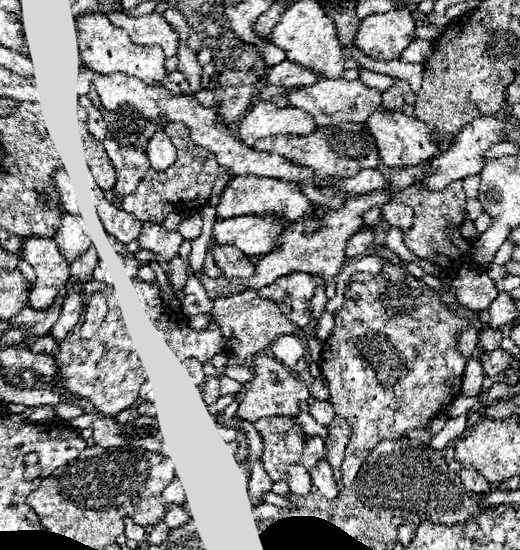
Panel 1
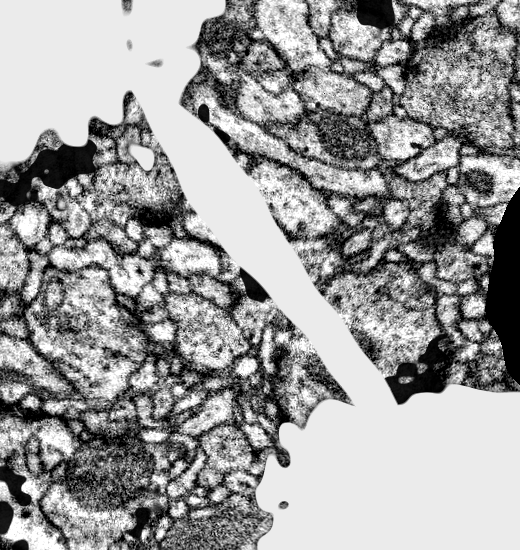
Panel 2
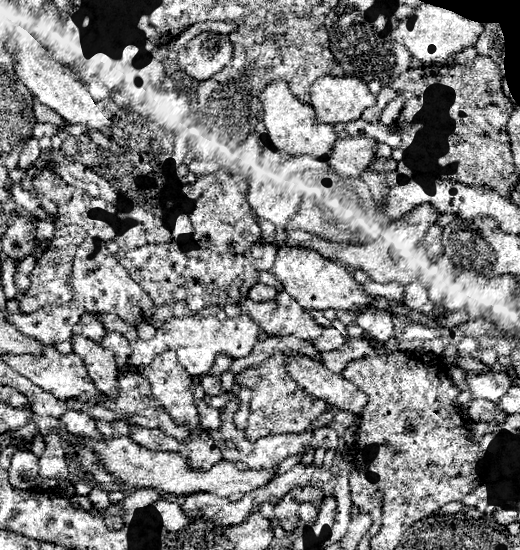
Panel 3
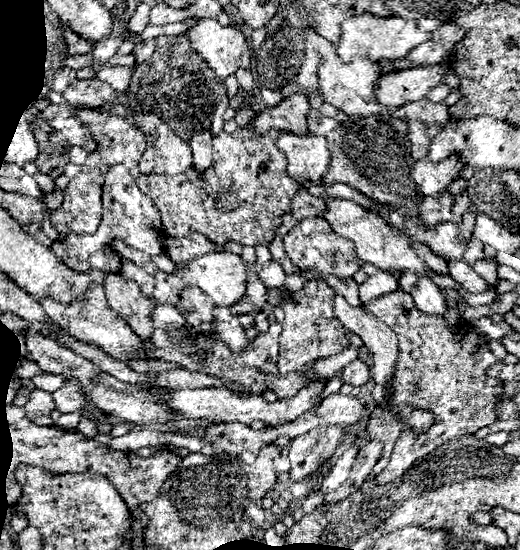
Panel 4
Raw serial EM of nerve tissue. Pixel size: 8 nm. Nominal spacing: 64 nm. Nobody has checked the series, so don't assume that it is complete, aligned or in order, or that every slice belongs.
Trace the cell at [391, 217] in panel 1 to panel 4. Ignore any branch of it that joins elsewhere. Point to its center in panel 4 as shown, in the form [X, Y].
[466, 276]

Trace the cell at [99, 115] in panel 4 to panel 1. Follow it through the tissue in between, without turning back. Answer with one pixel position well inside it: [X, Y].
[26, 200]

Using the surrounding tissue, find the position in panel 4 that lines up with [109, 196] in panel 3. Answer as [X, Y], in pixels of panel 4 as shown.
[139, 119]

